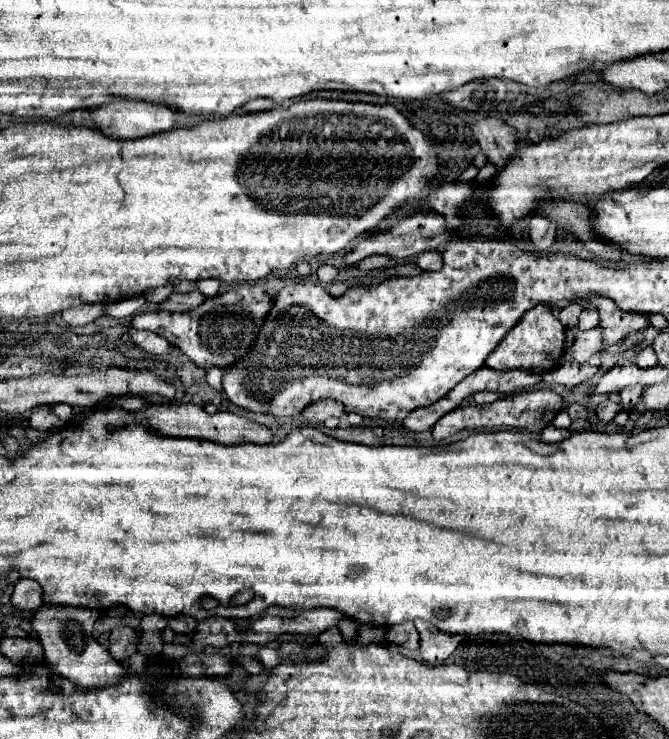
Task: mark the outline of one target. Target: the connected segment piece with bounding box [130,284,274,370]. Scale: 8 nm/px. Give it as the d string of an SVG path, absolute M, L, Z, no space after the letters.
M242 284L232 286L230 290L214 298L208 298L202 306L190 312L138 312L132 316L130 326L164 336L166 340L170 340L170 344L178 346L194 364L202 366L204 370L208 370L210 366L228 368L250 348L258 334L258 328L262 326L262 320L270 312L272 302L274 298L268 296L262 288Z

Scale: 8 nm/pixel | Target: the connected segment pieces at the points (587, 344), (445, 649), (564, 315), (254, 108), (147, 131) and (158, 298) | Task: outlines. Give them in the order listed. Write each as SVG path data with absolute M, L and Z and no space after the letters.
M598 324L596 328L590 328L586 332L578 332L572 348L566 350L564 358L568 358L568 362L576 360L576 362L588 362L594 356L600 356L606 350L604 338L602 338L602 326Z
M416 620L414 624L420 634L420 656L430 664L444 662L456 650L460 640L464 638L464 636L446 634L424 620Z
M568 304L566 308L562 308L562 310L558 310L556 314L558 314L558 318L564 322L564 326L566 328L570 328L570 326L574 326L576 324L576 320L578 320L578 314L582 312L582 306L578 306L578 304Z
M256 98L256 100L248 102L248 104L244 104L244 106L242 106L242 112L264 112L264 110L272 110L272 108L276 108L276 106L278 106L278 104L272 102L272 100Z
M112 100L92 112L94 126L114 138L142 138L166 132L176 122L176 110L142 100Z
M162 286L162 288L154 288L154 290L146 292L144 296L150 304L162 304L172 292L174 292L174 286Z

